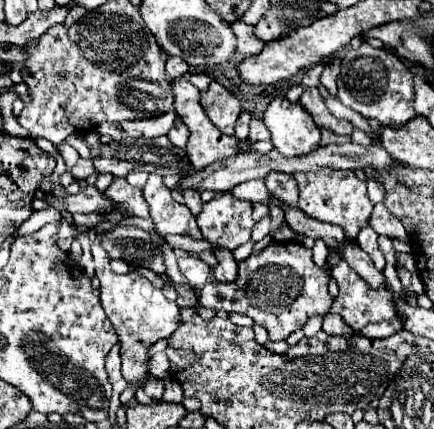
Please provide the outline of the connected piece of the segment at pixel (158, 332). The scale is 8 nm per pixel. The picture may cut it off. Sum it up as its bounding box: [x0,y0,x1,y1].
[91,241,179,383]

